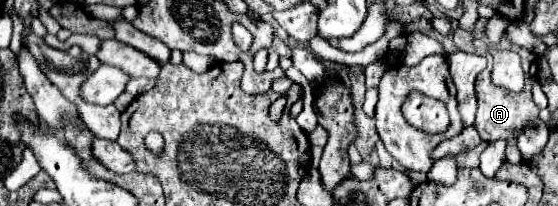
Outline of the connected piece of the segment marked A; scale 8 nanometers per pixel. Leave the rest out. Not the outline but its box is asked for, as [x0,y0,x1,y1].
[474,49,538,143]

